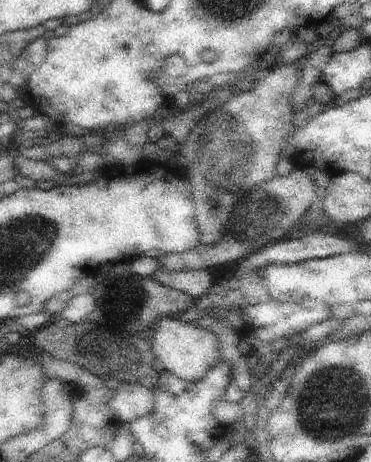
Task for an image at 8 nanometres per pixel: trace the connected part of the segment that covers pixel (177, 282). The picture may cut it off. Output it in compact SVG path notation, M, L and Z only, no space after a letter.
M158 264L156 273L151 277L158 282L162 282L162 284L186 292L195 299L204 296L204 294L212 294L210 289L212 274L206 269L169 271L164 270Z

